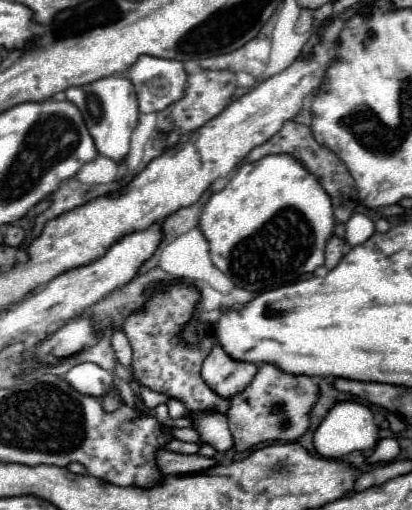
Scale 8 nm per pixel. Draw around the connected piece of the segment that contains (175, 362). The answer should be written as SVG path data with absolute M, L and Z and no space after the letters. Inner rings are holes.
M167 285L163 291L151 291L151 299L147 301L145 311L133 313L125 321L125 335L127 335L127 339L133 347L131 373L133 373L133 379L139 381L143 387L147 387L151 391L157 391L157 393L163 393L171 399L179 399L191 411L219 411L219 413L225 413L229 409L229 399L221 399L215 391L211 391L205 385L205 381L201 379L201 373L199 373L203 359L209 355L209 351L213 347L213 337L207 333L205 339L195 347L187 347L183 341L177 339L177 335L181 333L185 323L191 319L193 311L195 311L195 305L197 305L197 299L199 299L197 289L189 287L189 285Z

